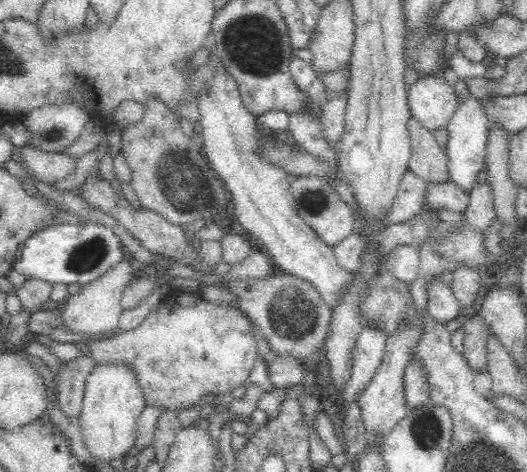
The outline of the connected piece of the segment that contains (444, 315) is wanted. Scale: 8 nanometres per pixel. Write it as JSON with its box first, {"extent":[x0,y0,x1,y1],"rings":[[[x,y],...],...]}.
{"extent":[427,279,461,324],"rings":[[[434,279],[430,283],[429,297],[427,297],[428,315],[441,324],[455,320],[459,316],[461,306],[457,303],[455,296],[447,280]]]}

